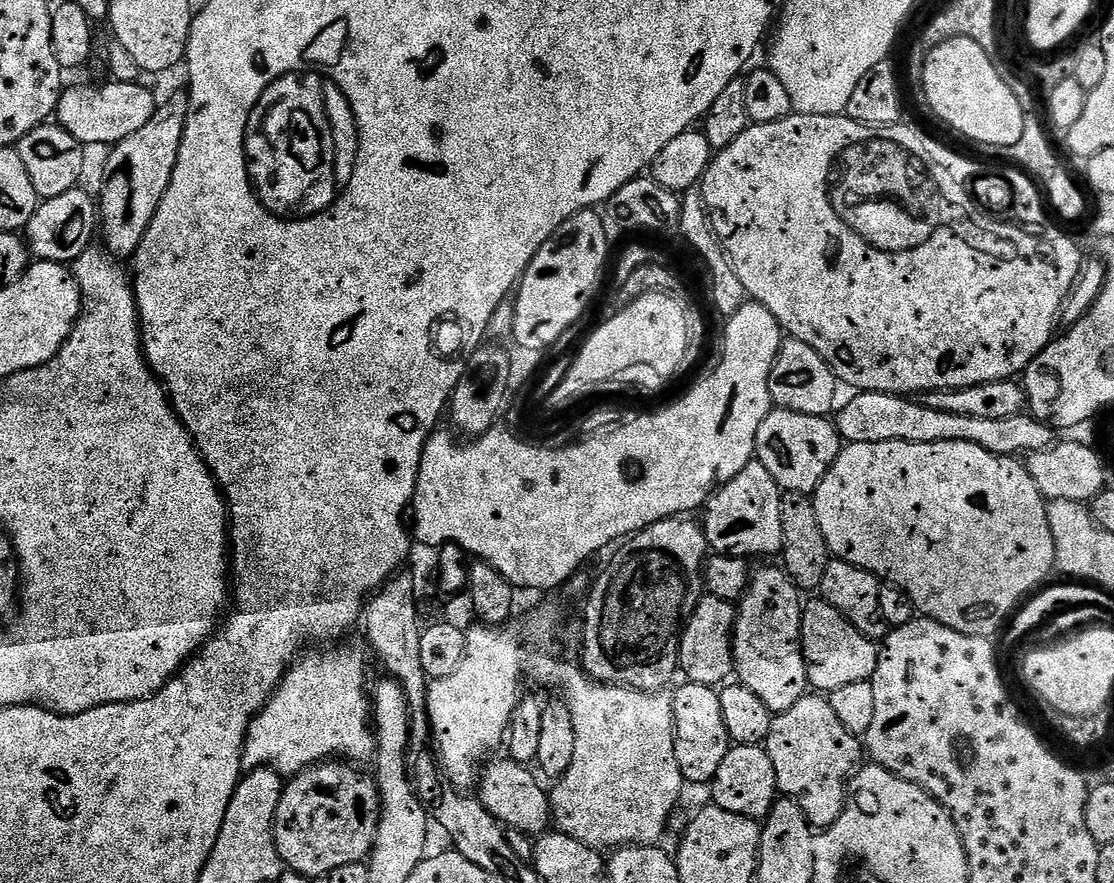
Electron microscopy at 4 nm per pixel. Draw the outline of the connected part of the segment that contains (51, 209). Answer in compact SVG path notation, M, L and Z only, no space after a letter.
M77 186L66 194L58 194L58 198L43 201L30 218L26 229L26 243L36 260L49 260L55 264L71 265L81 254L93 247L95 240L92 239L98 236L98 204L94 196L83 192L82 189L83 187Z

